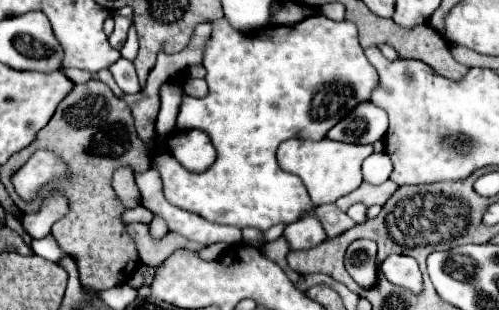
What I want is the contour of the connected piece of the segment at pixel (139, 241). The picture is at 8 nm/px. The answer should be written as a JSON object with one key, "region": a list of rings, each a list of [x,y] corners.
{"region":[[[128,224],[126,231],[129,231],[135,239],[140,260],[149,266],[159,266],[159,263],[165,261],[167,255],[171,255],[179,248],[199,251],[206,247],[190,243],[187,239],[173,232],[168,232],[163,239],[155,240],[150,236],[148,224]]]}

